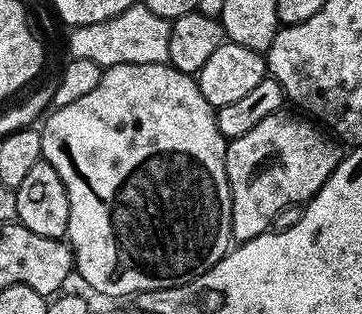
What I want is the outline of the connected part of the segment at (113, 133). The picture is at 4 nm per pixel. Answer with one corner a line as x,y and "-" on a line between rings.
166,62
160,63
122,63
107,66
100,76
100,84
92,92
72,100
72,104
51,109
45,115
46,123
40,126
42,132
42,156
52,164
68,192
68,228
66,238
74,252
76,274
83,278
98,294
107,294
110,298
137,296
149,290
172,288
190,282
196,276
212,268
231,249
230,225
232,224
232,200
230,185
226,175
227,139
222,137
218,127
218,115
215,107
204,100
195,75
180,72

